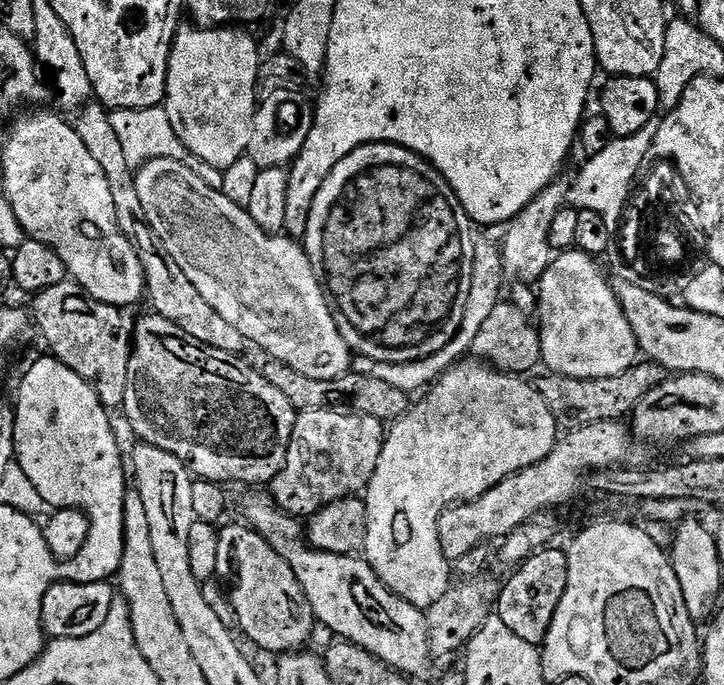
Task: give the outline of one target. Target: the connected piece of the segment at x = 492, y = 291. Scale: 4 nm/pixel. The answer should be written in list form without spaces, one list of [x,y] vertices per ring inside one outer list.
[[[480,235],[474,238],[475,242],[475,260],[474,260],[474,274],[471,280],[471,290],[469,302],[472,305],[472,317],[465,318],[461,325],[459,334],[453,338],[442,350],[438,350],[433,355],[428,355],[426,359],[416,360],[414,363],[386,363],[380,358],[376,361],[372,358],[357,355],[353,359],[352,370],[360,375],[379,378],[382,382],[387,382],[390,386],[395,386],[403,392],[415,394],[416,391],[423,391],[430,385],[434,384],[436,380],[441,378],[449,368],[453,367],[460,359],[463,359],[463,354],[470,352],[475,345],[477,332],[472,328],[472,321],[476,322],[478,331],[485,324],[486,319],[490,318],[490,313],[494,310],[500,301],[500,290],[502,288],[502,280],[506,278],[504,271],[504,259],[499,243],[496,243],[486,237]]]

